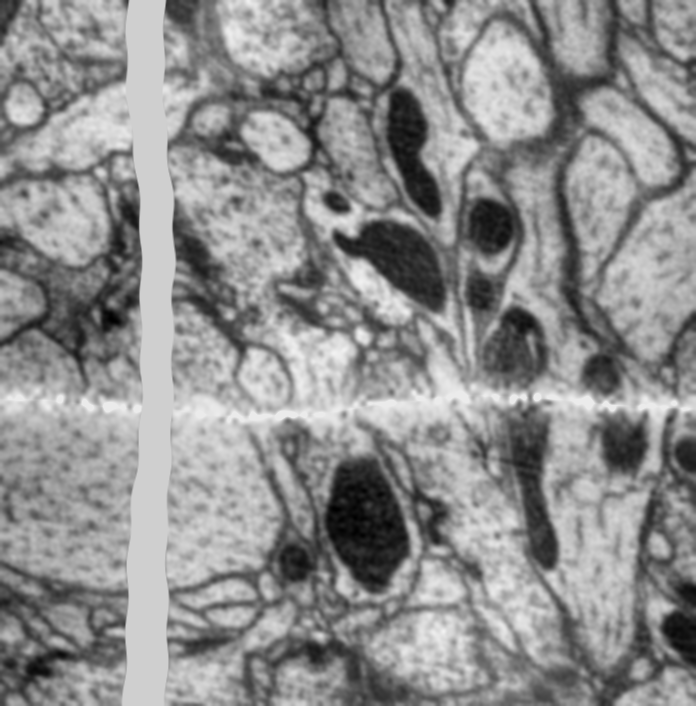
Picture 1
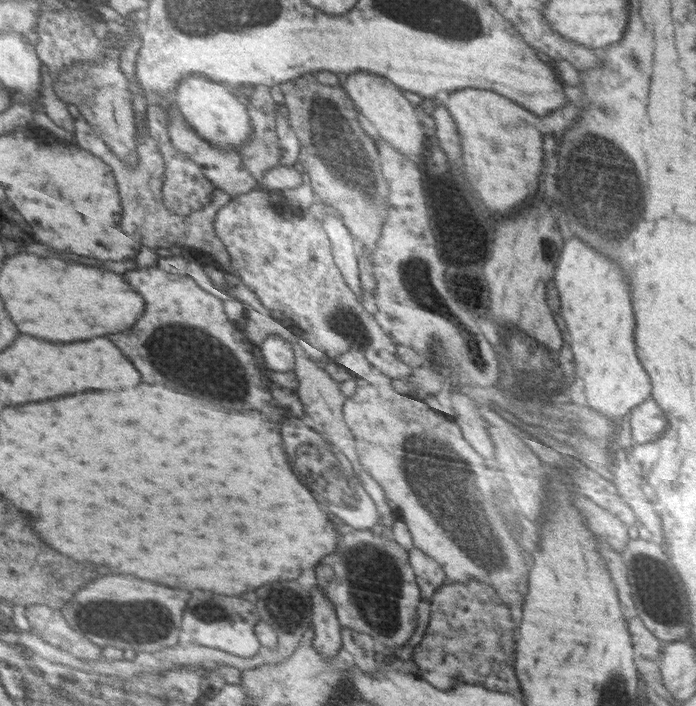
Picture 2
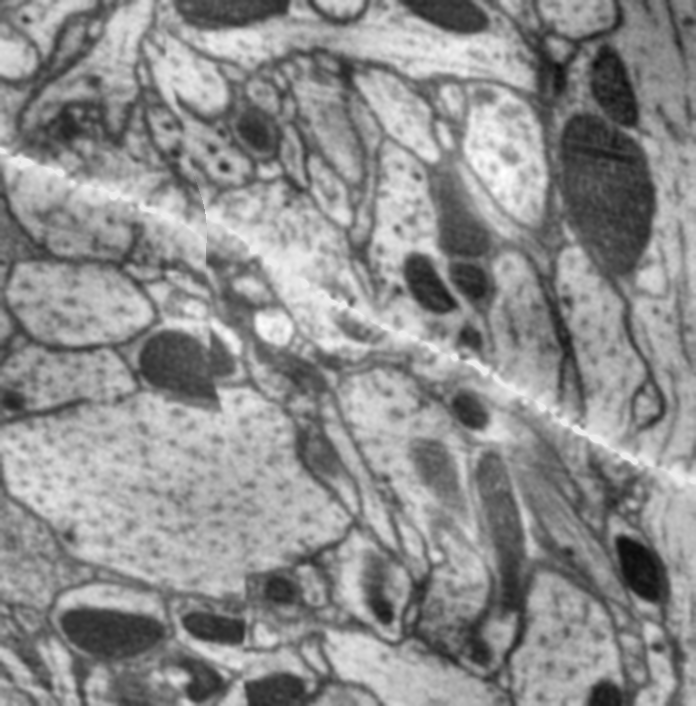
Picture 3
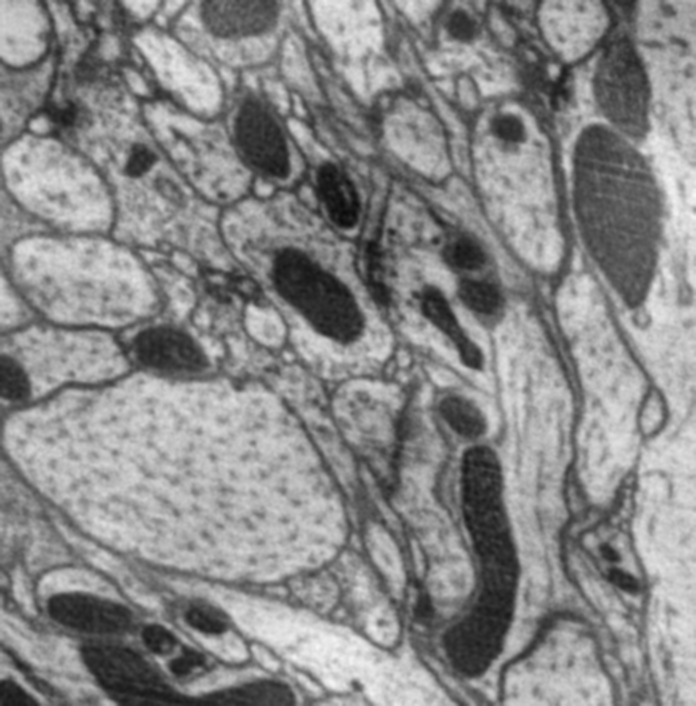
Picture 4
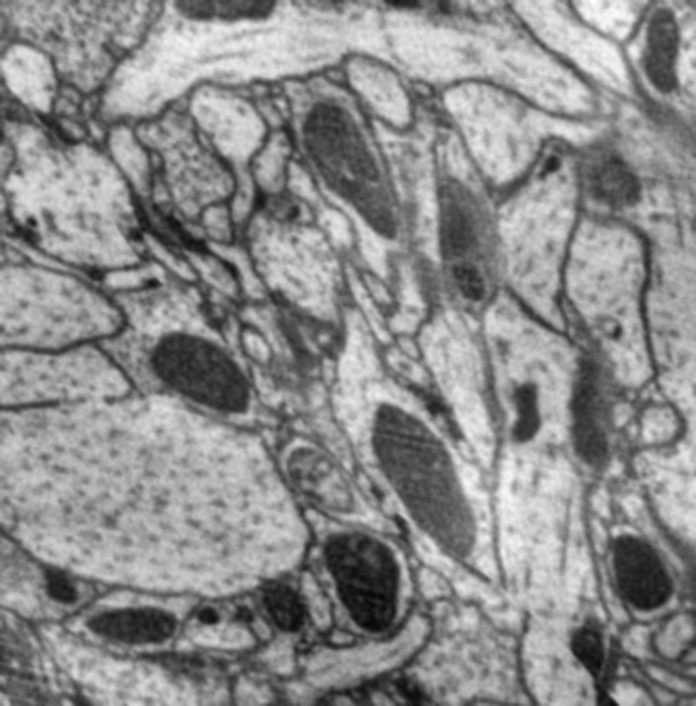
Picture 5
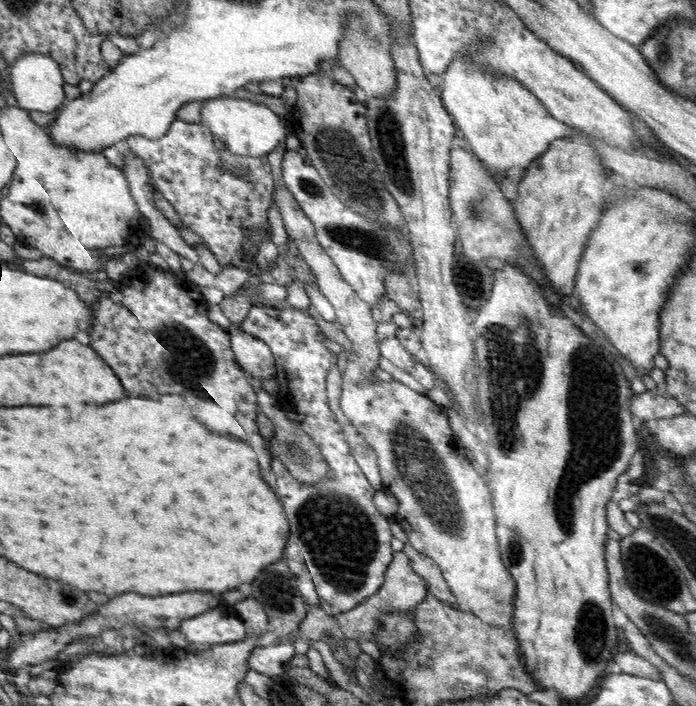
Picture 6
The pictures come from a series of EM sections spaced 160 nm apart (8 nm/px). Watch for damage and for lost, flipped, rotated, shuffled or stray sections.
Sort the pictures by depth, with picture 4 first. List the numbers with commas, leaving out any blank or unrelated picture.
4, 3, 2, 5, 6, 1

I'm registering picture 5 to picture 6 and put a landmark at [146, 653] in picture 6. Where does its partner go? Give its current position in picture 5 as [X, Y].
[151, 654]

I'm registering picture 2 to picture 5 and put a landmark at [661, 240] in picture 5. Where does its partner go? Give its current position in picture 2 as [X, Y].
[658, 246]

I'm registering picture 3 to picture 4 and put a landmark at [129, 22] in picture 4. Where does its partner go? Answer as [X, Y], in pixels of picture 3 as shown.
[121, 30]

